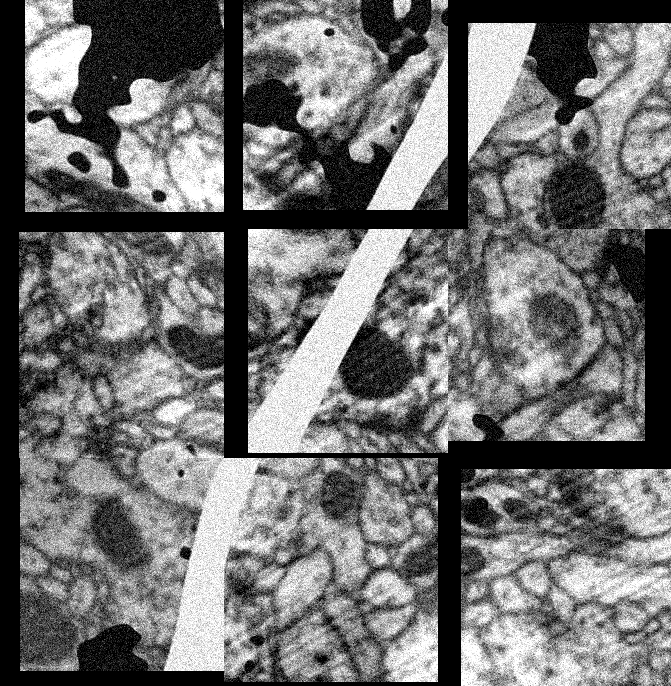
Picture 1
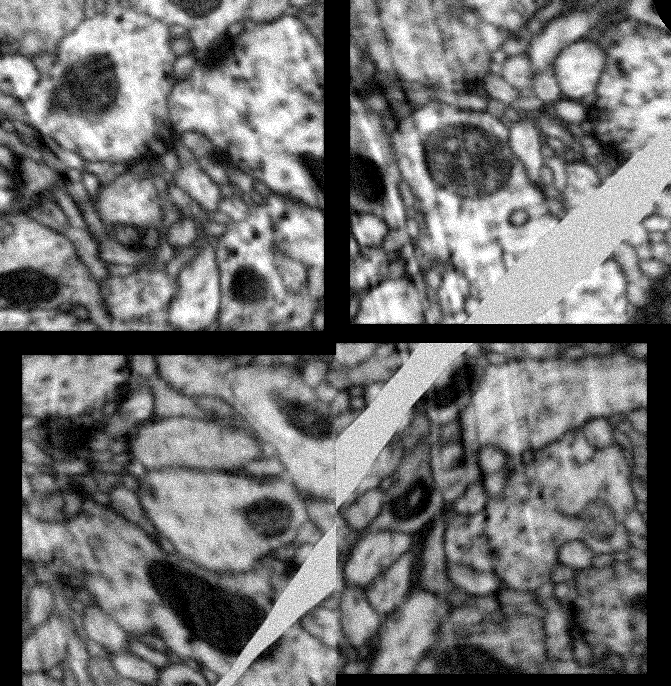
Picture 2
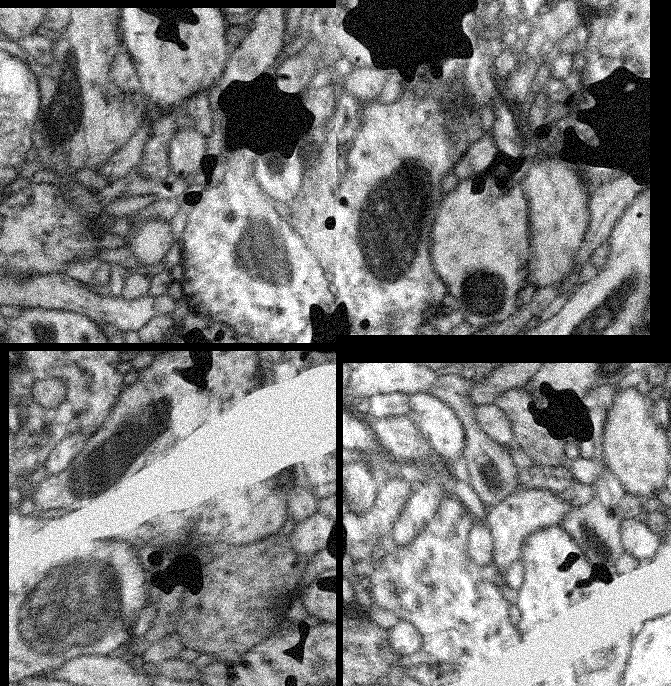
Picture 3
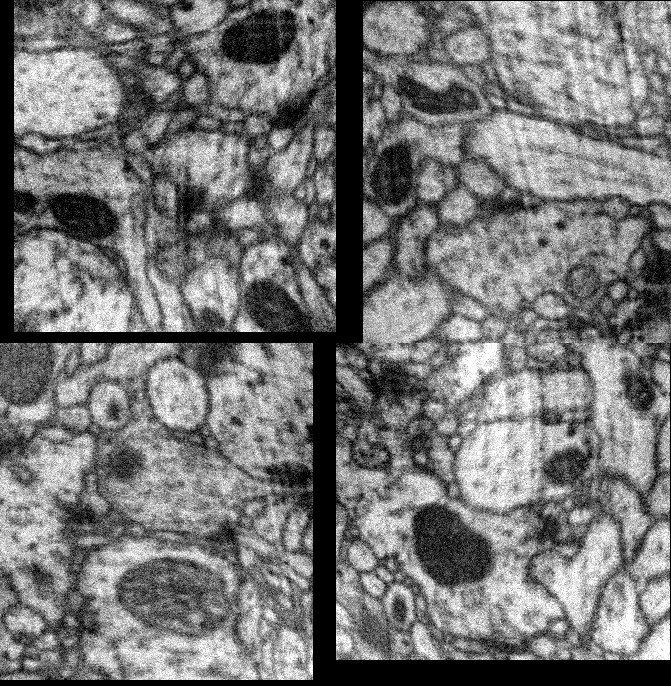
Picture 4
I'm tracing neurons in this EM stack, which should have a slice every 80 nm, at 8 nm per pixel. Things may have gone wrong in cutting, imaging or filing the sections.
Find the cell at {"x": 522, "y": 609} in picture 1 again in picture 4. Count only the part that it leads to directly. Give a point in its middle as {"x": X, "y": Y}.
{"x": 460, "y": 209}

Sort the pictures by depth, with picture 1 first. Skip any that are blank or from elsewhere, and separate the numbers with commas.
1, 4, 2, 3

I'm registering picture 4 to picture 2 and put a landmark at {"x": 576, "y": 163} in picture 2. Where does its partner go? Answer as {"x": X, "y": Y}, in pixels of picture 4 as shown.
{"x": 292, "y": 629}

